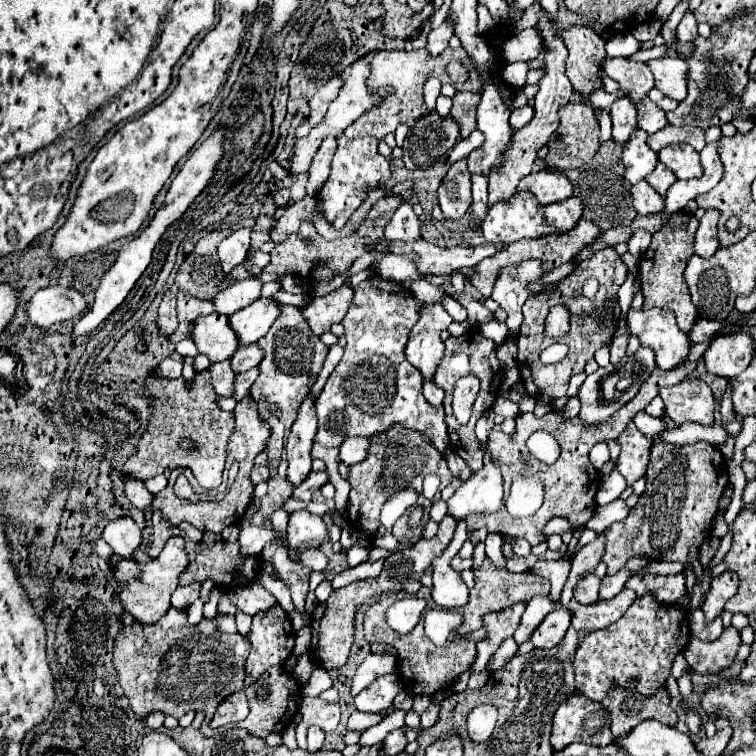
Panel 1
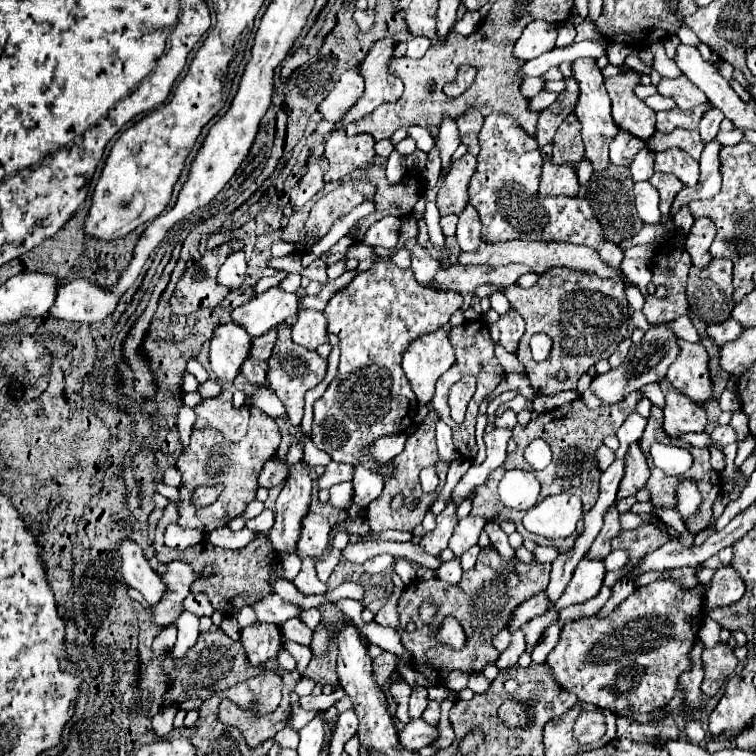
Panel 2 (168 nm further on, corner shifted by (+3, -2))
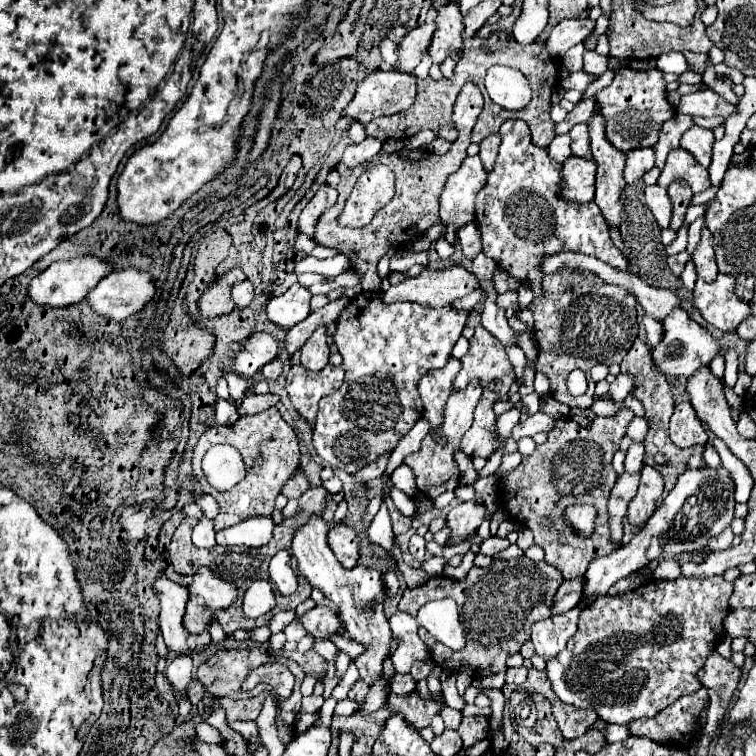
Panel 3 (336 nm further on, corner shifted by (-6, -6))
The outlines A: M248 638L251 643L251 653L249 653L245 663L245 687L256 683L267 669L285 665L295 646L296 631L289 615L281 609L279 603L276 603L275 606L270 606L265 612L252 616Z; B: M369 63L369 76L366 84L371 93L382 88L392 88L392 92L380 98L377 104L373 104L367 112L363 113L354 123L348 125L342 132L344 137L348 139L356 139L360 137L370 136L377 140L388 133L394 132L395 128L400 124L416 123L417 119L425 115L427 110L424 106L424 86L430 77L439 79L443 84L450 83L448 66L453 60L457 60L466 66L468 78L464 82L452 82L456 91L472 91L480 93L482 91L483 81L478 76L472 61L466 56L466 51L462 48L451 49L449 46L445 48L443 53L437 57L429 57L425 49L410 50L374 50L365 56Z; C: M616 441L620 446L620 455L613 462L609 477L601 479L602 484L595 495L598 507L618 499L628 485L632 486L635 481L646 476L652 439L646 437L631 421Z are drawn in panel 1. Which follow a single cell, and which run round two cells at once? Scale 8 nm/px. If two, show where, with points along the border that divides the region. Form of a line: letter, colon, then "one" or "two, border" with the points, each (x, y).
A: one
B: one
C: two, border (616, 460), (616, 468), (625, 479), (627, 486)

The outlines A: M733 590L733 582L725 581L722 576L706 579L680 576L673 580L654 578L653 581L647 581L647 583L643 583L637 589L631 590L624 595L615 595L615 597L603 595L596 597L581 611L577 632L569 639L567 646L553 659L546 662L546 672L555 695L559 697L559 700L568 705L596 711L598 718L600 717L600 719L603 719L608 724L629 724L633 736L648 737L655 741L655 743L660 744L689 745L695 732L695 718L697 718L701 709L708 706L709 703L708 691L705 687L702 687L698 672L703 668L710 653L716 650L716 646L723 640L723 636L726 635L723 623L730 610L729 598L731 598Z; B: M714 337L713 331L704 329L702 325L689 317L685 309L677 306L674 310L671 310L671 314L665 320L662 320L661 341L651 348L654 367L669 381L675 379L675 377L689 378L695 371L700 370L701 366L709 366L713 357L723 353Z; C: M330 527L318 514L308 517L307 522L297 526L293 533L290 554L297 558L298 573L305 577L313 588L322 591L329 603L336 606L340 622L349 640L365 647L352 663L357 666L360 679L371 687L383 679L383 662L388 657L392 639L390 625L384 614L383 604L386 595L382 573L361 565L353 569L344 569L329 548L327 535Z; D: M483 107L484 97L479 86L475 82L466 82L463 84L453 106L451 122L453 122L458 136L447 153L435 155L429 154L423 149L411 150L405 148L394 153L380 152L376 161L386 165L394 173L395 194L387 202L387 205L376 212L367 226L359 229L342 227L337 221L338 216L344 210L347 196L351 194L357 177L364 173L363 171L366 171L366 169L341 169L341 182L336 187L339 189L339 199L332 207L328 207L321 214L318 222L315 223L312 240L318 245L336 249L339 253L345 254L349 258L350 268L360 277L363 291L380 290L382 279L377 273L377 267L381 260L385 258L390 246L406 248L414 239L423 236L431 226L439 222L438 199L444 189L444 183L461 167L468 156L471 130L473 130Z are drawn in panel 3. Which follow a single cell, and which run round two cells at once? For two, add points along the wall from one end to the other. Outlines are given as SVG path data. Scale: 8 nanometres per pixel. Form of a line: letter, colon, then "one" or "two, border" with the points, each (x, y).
A: two, border (701, 687), (689, 694), (679, 696), (649, 718), (638, 718), (628, 723)
B: one
C: one
D: one

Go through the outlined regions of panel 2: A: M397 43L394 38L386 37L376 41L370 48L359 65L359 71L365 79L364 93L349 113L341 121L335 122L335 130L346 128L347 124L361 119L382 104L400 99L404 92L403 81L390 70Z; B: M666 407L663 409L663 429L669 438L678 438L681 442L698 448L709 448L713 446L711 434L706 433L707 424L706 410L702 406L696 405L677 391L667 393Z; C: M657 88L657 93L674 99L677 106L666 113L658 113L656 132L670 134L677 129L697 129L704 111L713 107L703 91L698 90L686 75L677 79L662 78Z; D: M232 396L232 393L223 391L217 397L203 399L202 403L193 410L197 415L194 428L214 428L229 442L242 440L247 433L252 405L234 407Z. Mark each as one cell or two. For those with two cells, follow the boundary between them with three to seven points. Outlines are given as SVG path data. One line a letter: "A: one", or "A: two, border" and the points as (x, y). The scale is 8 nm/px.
A: one
B: two, border (704, 431), (685, 432), (677, 437)
C: two, border (708, 102), (690, 109), (680, 109), (677, 105)
D: one

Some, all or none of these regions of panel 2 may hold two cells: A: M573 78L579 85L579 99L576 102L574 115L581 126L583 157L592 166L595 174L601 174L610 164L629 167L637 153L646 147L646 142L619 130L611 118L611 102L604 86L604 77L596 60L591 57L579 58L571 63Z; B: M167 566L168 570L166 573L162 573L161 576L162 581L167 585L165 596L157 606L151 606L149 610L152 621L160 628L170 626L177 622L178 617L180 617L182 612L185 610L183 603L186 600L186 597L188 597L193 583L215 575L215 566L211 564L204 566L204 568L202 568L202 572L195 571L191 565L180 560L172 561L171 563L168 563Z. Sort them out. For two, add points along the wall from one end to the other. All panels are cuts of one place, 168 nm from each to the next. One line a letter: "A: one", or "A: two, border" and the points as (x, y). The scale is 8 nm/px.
A: two, border (619, 130), (608, 145), (608, 158), (611, 163)
B: one

